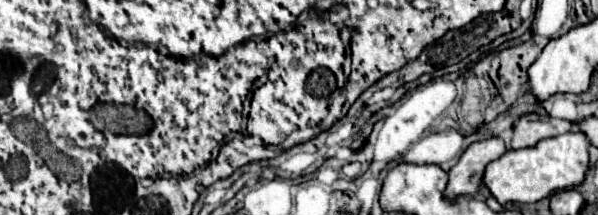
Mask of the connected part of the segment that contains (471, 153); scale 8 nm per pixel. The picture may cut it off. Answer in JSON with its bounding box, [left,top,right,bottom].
[446,137,506,199]

